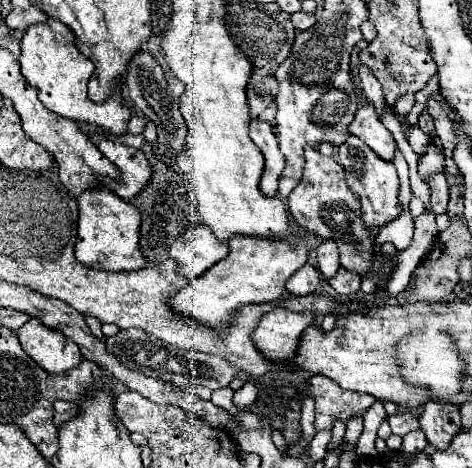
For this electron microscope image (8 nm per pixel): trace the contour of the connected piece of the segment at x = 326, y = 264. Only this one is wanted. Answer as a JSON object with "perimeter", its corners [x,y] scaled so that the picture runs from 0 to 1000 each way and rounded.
{"perimeter":[[[686,513],[686,517],[674,526],[669,556],[674,556],[674,577],[678,577],[691,594],[703,594],[703,590],[716,581],[716,573],[720,573],[720,560],[716,560],[716,526],[712,526],[712,517]]]}

